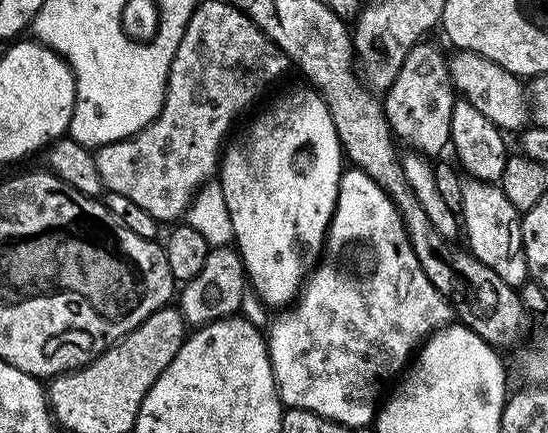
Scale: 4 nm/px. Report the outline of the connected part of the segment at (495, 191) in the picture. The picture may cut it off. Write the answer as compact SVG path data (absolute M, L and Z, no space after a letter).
M469 177L462 180L461 188L463 201L459 215L470 254L504 279L514 277L513 275L526 276L526 257L521 250L521 213L503 194L498 184Z

